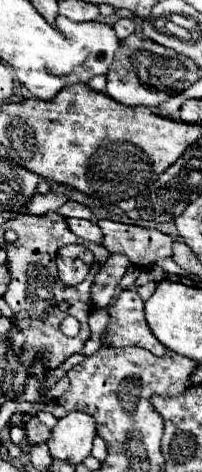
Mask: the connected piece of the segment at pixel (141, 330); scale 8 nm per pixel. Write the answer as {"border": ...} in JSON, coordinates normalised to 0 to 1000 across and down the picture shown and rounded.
{"border":[[[604,614],[535,648],[545,682],[525,691],[515,733],[693,733],[762,754],[812,754],[822,737],[743,708],[713,678],[713,640],[673,614]]]}

